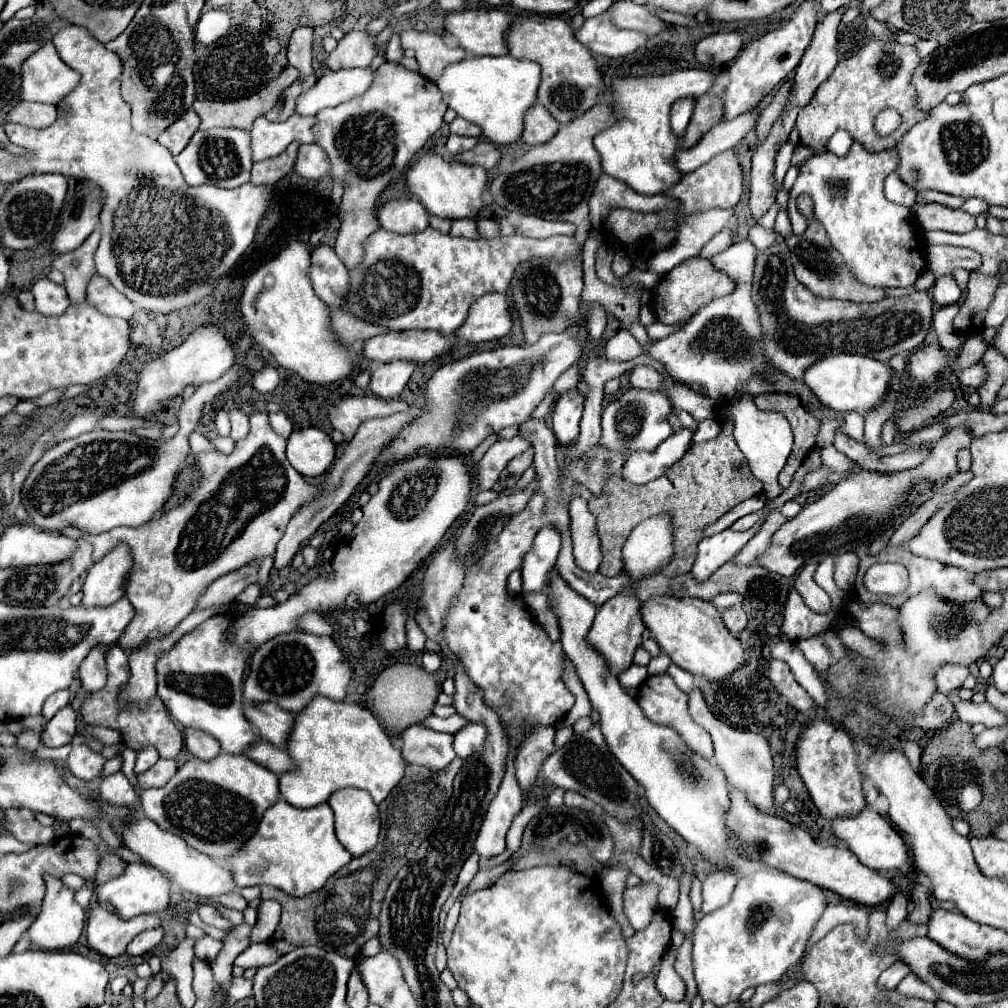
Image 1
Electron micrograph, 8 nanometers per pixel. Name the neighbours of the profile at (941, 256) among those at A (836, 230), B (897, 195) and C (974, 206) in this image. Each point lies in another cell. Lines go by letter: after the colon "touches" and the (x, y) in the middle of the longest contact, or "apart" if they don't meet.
A: touches (926, 255)
B: apart
C: apart

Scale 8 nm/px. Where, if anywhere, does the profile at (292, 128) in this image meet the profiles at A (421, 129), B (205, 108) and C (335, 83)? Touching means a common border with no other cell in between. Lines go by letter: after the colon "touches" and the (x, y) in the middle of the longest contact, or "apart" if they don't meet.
A: touches (312, 128)
B: touches (255, 121)
C: touches (304, 115)

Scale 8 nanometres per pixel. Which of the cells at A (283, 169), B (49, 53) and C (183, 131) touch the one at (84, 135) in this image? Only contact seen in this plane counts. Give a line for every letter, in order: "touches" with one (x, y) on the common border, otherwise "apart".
A: touches (260, 184)
B: touches (70, 67)
C: touches (165, 147)

